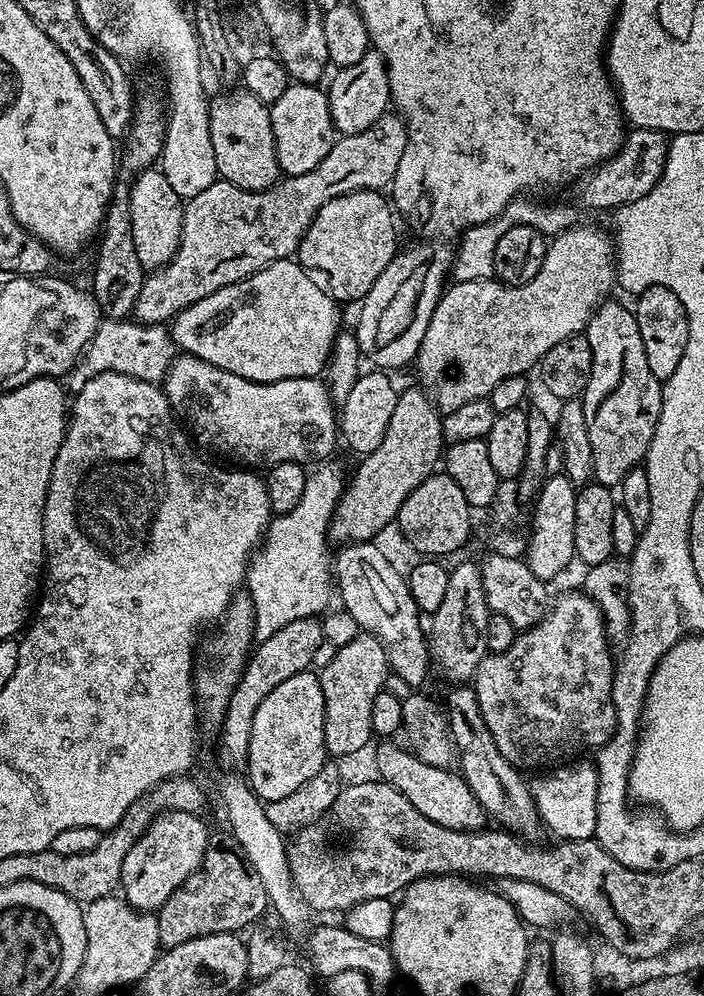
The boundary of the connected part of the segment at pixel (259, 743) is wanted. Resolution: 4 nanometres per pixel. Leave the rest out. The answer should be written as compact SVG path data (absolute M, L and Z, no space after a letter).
M315 671L299 672L294 678L286 678L286 682L278 682L266 698L262 698L262 706L254 714L254 722L250 730L250 746L248 747L248 759L246 761L246 779L253 792L261 801L271 802L278 798L287 798L294 794L298 786L302 786L326 762L324 750L324 699L322 698L322 686L319 675Z

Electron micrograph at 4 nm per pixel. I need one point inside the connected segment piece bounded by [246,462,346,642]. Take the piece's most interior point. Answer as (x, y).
(290, 576)

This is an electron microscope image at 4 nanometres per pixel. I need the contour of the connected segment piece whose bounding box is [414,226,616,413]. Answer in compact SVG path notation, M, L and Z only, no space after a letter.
M579 226L566 230L564 233L551 237L548 249L544 255L542 262L542 270L538 270L538 274L534 274L534 278L525 284L517 284L509 286L501 284L495 278L476 280L476 281L460 281L449 283L445 287L444 292L440 295L438 306L434 310L434 314L430 318L430 326L426 326L426 334L422 338L422 346L418 350L414 361L414 368L420 371L419 387L428 393L433 404L441 413L450 410L458 410L458 406L463 406L465 402L474 402L491 397L494 386L498 386L498 382L502 382L511 376L523 376L531 373L539 365L540 360L546 354L546 350L550 350L550 346L558 346L558 342L562 342L571 336L581 335L585 331L587 324L591 320L597 308L604 301L609 299L608 291L614 288L616 284L616 258L614 255L614 240L611 235L603 236L596 228L586 228L587 226Z

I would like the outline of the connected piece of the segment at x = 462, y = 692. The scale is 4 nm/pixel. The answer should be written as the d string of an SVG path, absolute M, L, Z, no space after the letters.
M456 686L448 696L446 715L448 730L455 748L455 759L458 761L459 775L470 786L474 798L484 808L489 817L497 820L501 829L507 830L517 838L532 842L542 831L539 812L532 797L529 781L524 781L521 769L515 768L506 758L502 758L502 750L494 743L494 734L490 734L490 726L486 726L486 718L482 718L482 706L478 706L475 687Z

